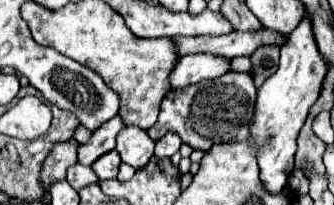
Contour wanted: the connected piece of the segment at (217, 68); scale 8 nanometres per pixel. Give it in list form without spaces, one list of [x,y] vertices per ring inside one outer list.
[[[192,53],[180,57],[178,65],[170,73],[172,89],[192,85],[204,79],[216,79],[230,71],[230,59],[212,53]]]

